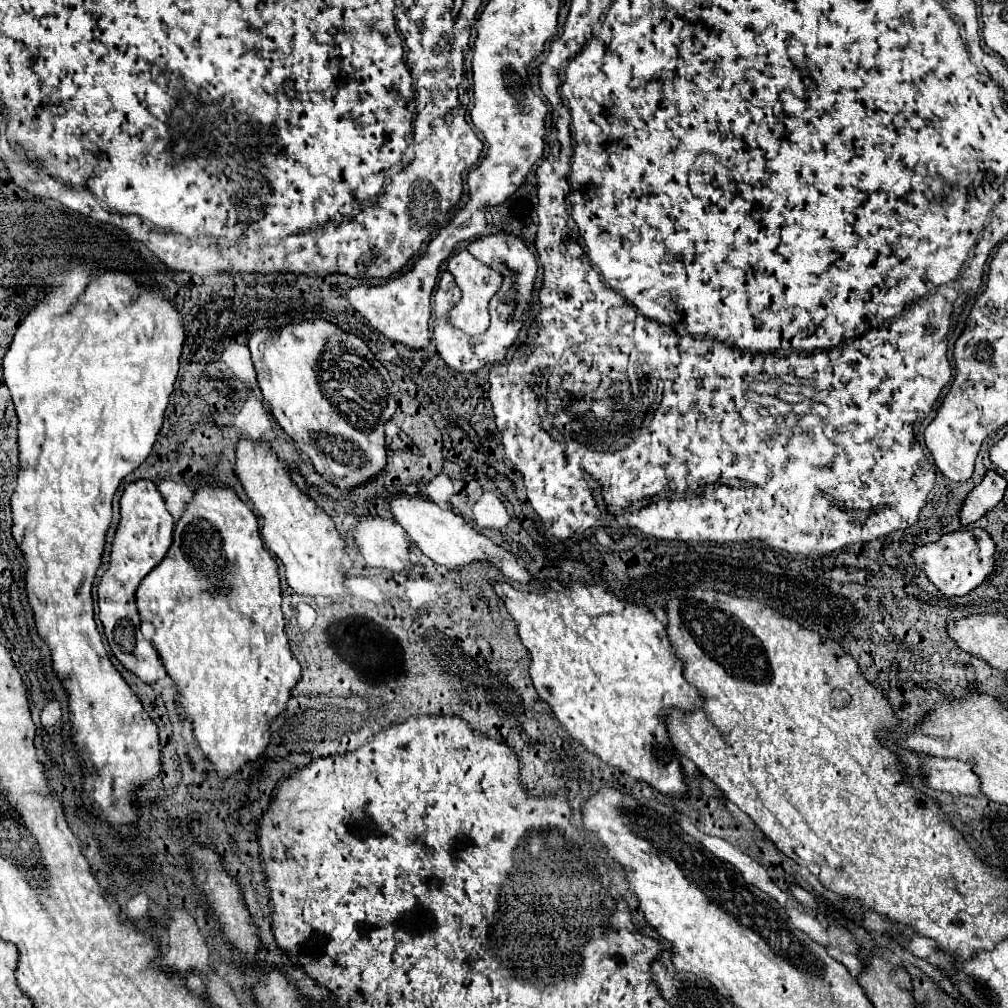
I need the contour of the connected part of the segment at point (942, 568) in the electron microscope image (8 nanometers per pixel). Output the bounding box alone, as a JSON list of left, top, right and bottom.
[911,528,995,596]

